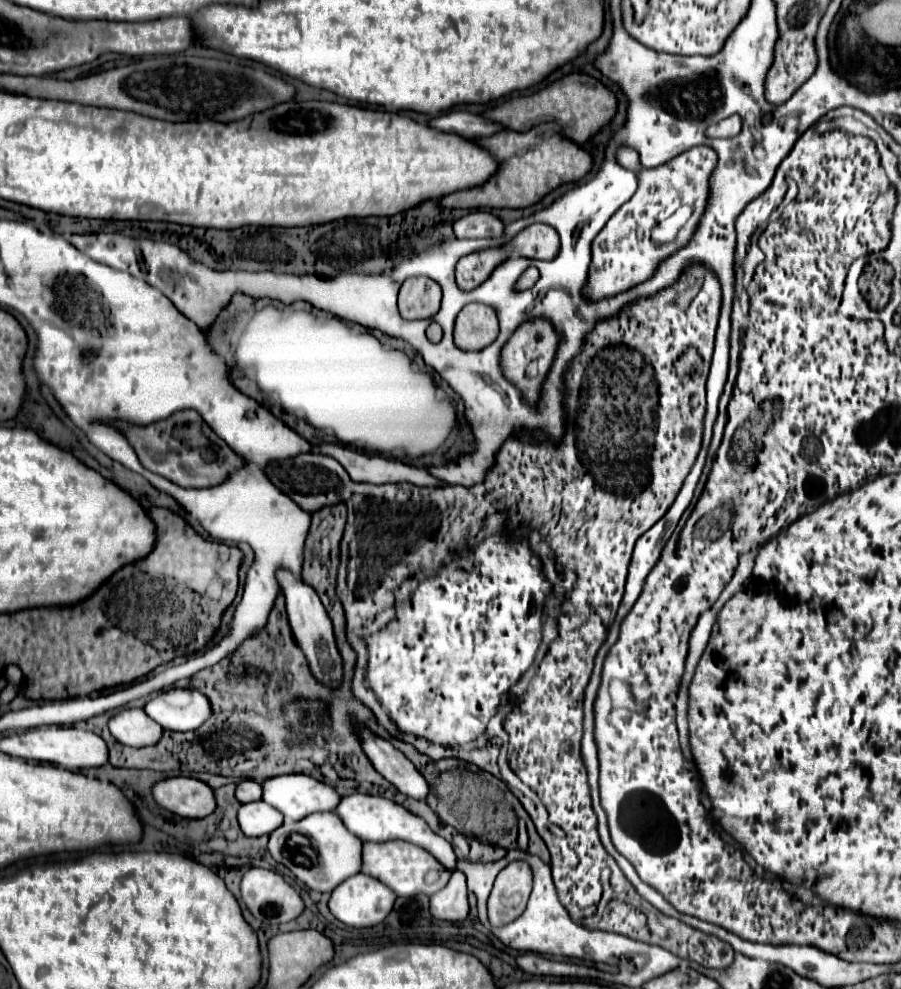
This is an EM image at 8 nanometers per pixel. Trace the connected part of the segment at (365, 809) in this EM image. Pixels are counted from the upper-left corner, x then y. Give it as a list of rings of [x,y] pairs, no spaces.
[[[362,793],[342,797],[342,801],[338,803],[334,813],[342,819],[344,827],[362,841],[374,841],[374,843],[394,841],[394,839],[408,841],[408,843],[414,843],[414,845],[426,849],[448,871],[456,869],[456,855],[452,851],[452,845],[444,837],[436,835],[428,827],[428,823],[424,823],[424,819],[412,815],[410,811],[404,811],[404,807],[400,807],[400,805],[396,805],[396,803],[392,803],[392,801],[384,799],[384,797],[370,797],[370,795],[362,795]]]

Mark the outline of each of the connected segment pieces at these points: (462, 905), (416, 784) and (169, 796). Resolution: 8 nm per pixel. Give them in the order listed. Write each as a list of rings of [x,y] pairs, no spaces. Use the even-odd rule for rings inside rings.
[[[454,871],[448,885],[430,897],[430,913],[442,921],[462,921],[468,915],[468,889],[462,871]]]
[[[360,729],[360,739],[372,765],[380,775],[384,775],[384,779],[388,779],[406,797],[426,801],[430,789],[424,775],[398,749],[394,749],[390,741],[378,739],[366,729]]]
[[[170,777],[152,787],[154,801],[180,817],[202,819],[214,811],[212,789],[194,777]]]

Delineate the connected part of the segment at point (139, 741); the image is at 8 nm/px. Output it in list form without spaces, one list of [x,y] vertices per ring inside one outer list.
[[[122,709],[108,721],[108,729],[116,741],[128,747],[148,747],[162,735],[162,727],[142,709]]]

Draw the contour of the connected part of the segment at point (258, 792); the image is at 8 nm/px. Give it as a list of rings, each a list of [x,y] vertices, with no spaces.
[[[242,781],[236,785],[236,799],[240,803],[260,801],[262,799],[262,785],[256,781]]]

